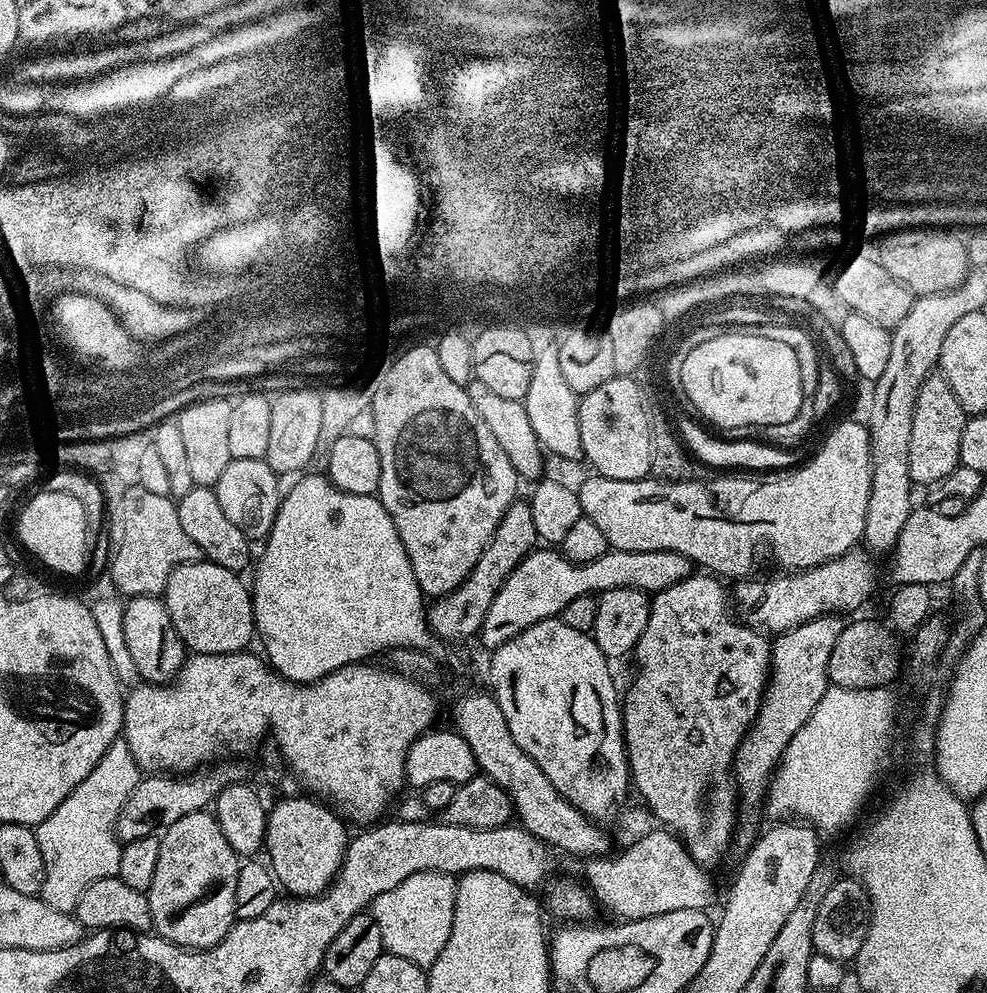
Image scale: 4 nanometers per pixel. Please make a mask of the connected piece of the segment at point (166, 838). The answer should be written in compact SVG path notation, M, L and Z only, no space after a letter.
M208 810L186 814L186 818L178 818L174 826L164 829L159 842L154 882L150 882L146 893L155 935L177 944L179 948L189 950L212 948L223 940L236 920L234 890L238 890L241 857L237 856L230 842L226 842L222 826L218 826L215 815Z

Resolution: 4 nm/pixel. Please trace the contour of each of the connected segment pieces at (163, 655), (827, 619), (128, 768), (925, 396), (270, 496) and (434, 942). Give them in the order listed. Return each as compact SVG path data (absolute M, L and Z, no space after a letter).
M133 596L124 604L124 633L130 658L134 658L136 675L141 681L167 686L176 679L186 659L186 649L170 622L170 614L160 596Z
M839 615L819 616L805 624L794 626L779 633L771 641L772 666L768 687L764 689L764 701L756 715L756 721L748 729L744 741L736 751L734 779L738 789L738 804L741 809L752 812L760 803L765 803L770 781L779 765L788 743L810 718L814 706L822 702L822 694L830 686L828 663L830 650L838 642L845 621Z
M116 739L110 750L98 762L94 772L88 776L84 783L78 785L67 798L61 802L41 824L35 825L34 831L38 840L38 847L42 852L42 860L45 863L45 882L39 895L54 910L75 913L78 906L78 898L82 898L86 886L90 882L98 882L102 878L118 876L118 862L122 841L116 836L116 823L122 806L126 806L126 798L135 790L142 779L140 767L134 762L127 744L123 739Z
M942 374L928 375L918 390L918 402L914 406L914 426L910 426L910 478L913 485L939 485L954 469L960 467L958 445L962 439L962 426L966 419L964 408L958 402L954 390L946 382Z
M233 458L222 470L222 478L214 486L218 502L226 518L246 534L249 541L260 542L267 537L269 530L274 526L274 518L280 509L282 487L278 481L278 474L268 464L267 459Z
M416 872L406 882L386 890L370 906L378 930L382 930L382 942L387 955L406 958L425 970L442 954L454 922L457 881L443 872Z

